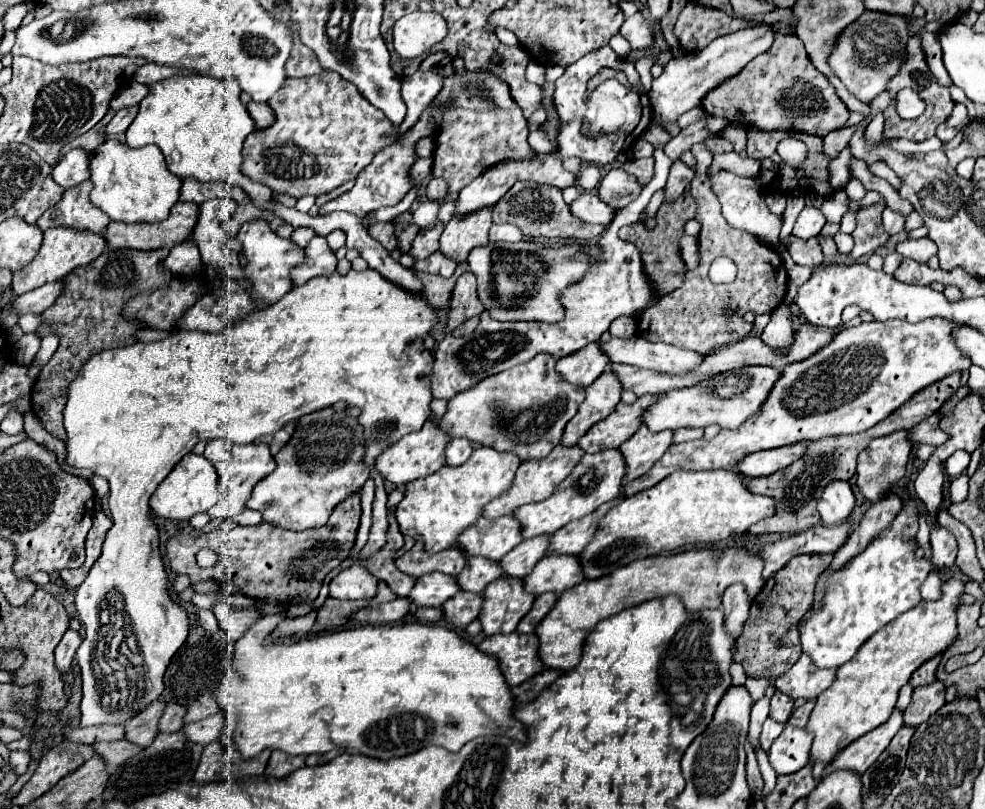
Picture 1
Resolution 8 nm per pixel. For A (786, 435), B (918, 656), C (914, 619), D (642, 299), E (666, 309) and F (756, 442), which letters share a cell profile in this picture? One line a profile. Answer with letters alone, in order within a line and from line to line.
A F
B C
D
E

